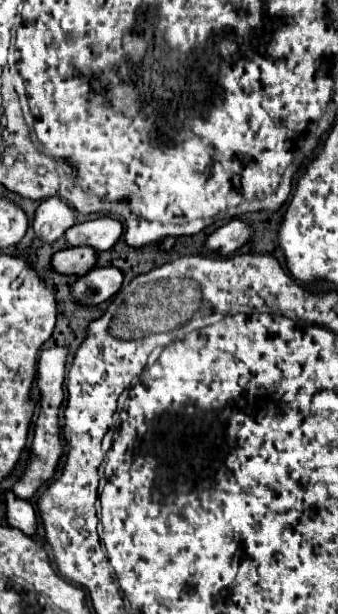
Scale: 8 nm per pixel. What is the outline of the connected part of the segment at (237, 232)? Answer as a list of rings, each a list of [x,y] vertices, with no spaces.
[[[234,219],[234,221],[226,223],[224,227],[216,229],[206,239],[206,247],[212,251],[218,251],[220,255],[230,255],[230,253],[238,251],[242,245],[246,245],[252,237],[254,237],[254,227],[250,223]]]

